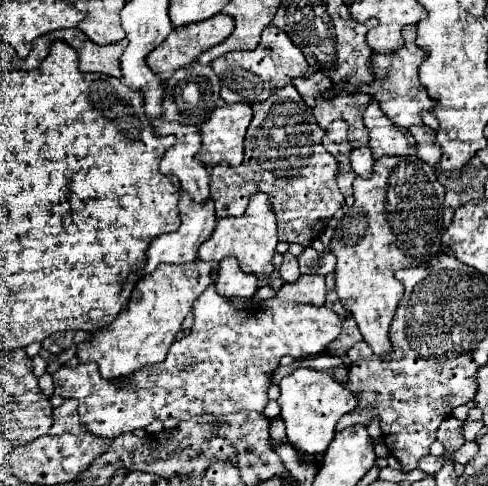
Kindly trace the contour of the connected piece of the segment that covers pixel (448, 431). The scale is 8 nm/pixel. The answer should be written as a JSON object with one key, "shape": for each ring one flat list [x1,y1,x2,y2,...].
{"shape":[[449,416,449,418,445,418,445,420,441,422,441,426,439,426,439,430,437,430,437,440,443,442,447,454,449,454,449,452,455,452,455,450,461,448,463,442,465,442,465,440,463,440,463,434,461,434,461,426,463,426,463,422,457,420,457,418,453,418,453,416]]}

